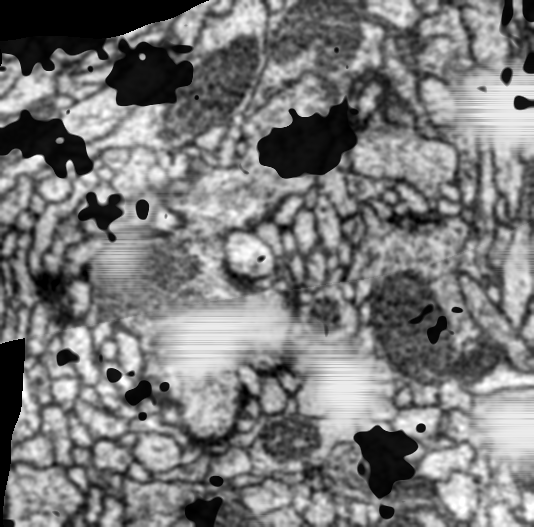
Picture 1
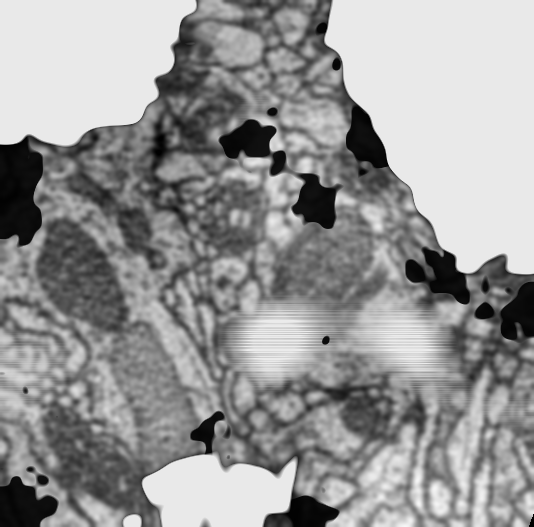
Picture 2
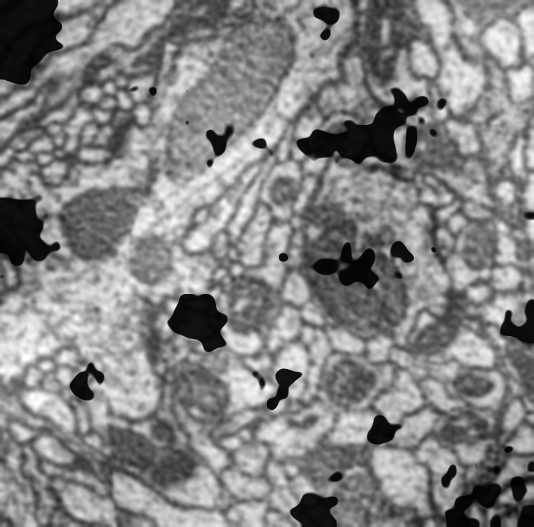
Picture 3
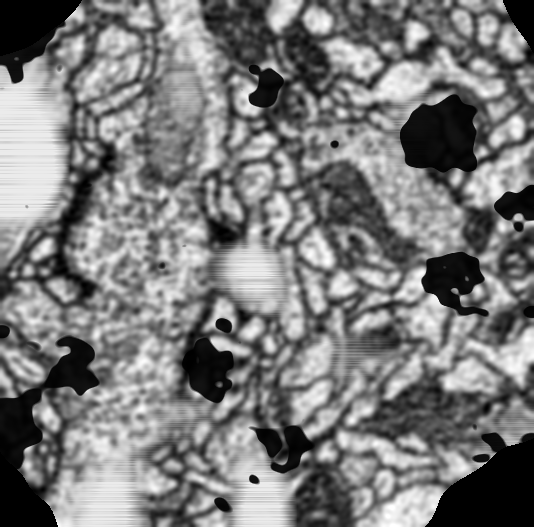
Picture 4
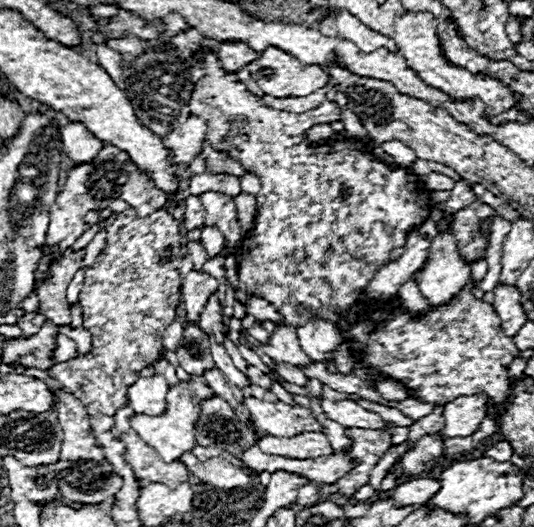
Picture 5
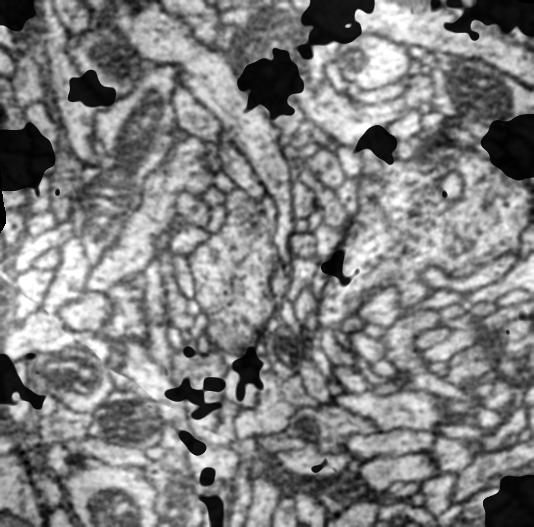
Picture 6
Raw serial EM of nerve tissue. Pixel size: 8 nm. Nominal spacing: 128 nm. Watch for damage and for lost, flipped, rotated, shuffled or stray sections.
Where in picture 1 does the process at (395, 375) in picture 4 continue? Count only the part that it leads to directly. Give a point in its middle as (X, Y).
(440, 464)

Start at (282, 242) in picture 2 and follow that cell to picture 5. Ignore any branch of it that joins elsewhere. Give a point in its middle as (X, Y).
(196, 288)

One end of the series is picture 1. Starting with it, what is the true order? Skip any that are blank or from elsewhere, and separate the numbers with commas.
1, 2, 3, 4, 5, 6

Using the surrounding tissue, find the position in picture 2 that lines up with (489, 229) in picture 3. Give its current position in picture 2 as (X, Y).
(461, 367)

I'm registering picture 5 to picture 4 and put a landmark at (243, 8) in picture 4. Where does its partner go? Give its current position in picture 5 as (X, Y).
(139, 85)

